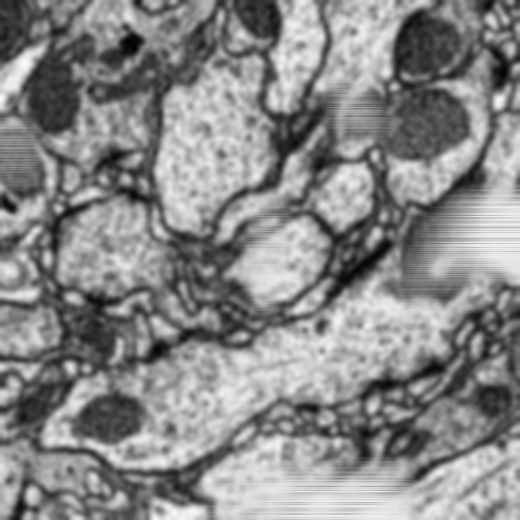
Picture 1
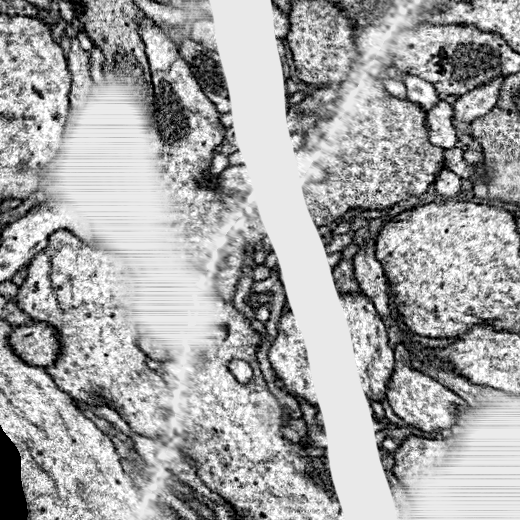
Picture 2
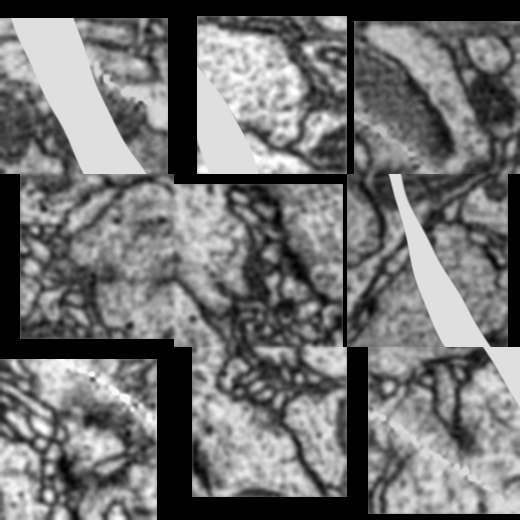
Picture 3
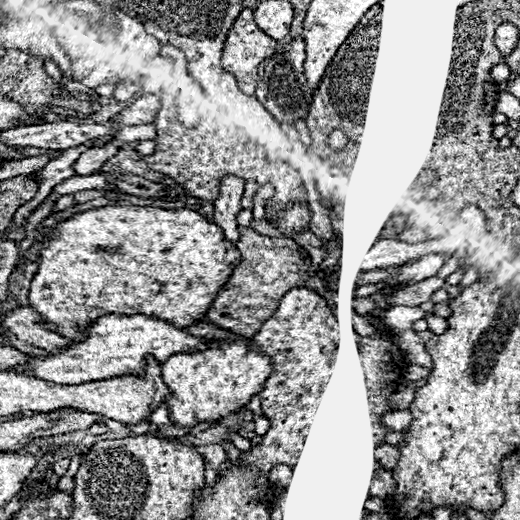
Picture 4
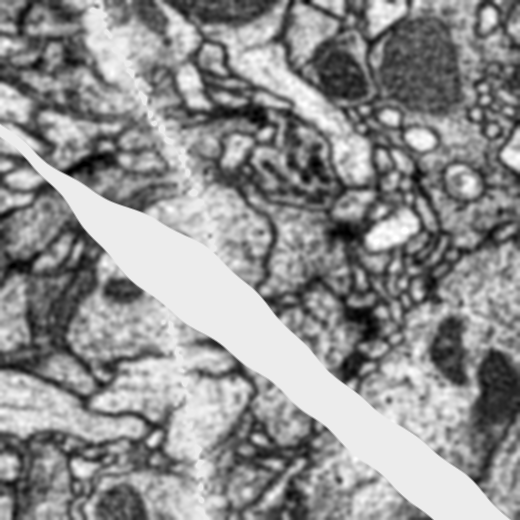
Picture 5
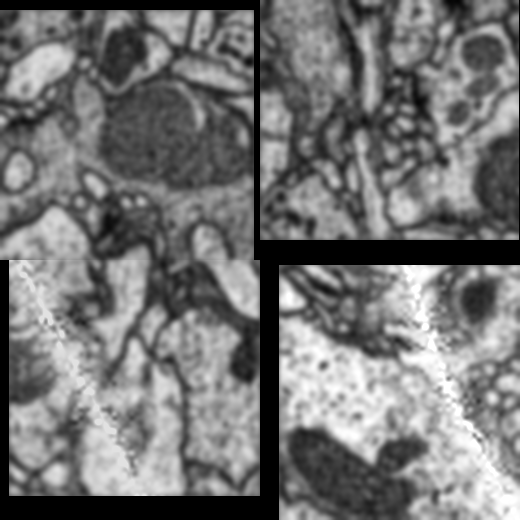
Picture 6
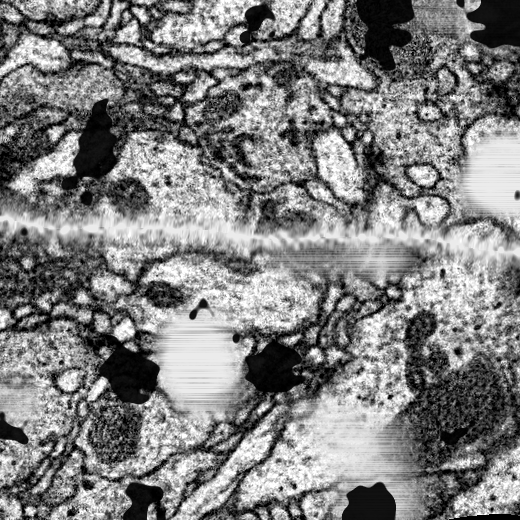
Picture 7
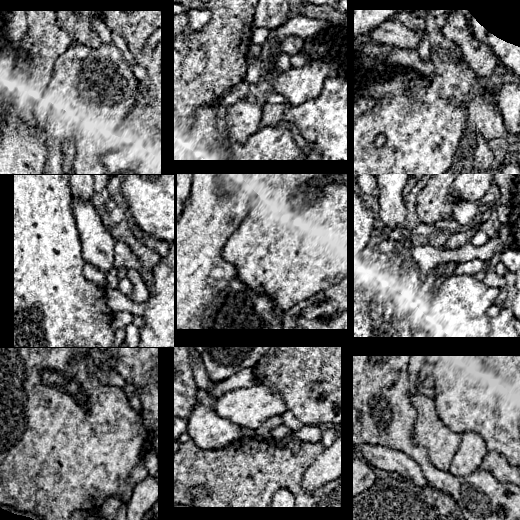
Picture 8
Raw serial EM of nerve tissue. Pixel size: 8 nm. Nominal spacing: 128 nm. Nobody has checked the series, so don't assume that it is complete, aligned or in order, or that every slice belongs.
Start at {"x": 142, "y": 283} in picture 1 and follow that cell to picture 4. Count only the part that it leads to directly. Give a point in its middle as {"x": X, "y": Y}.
{"x": 197, "y": 159}

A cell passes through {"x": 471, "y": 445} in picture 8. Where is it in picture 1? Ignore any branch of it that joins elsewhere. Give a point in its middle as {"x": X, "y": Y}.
{"x": 8, "y": 394}

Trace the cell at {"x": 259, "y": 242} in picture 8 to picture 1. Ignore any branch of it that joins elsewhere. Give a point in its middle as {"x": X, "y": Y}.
{"x": 215, "y": 143}

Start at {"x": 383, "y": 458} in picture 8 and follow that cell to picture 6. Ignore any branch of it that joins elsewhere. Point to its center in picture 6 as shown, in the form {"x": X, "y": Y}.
{"x": 211, "y": 75}

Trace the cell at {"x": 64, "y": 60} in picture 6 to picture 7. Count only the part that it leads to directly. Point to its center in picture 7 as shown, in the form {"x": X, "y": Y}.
{"x": 336, "y": 165}

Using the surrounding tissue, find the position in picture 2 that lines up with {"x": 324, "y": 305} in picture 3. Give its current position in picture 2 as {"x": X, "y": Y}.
{"x": 225, "y": 505}

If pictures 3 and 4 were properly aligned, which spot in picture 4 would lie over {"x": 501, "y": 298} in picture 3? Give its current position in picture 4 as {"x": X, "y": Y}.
{"x": 156, "y": 151}

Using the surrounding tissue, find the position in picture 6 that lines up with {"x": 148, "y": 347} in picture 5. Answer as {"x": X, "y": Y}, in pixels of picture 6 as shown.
{"x": 196, "y": 375}

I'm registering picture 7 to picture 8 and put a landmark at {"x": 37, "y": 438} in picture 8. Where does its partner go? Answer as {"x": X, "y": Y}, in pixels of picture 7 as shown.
{"x": 478, "y": 359}

